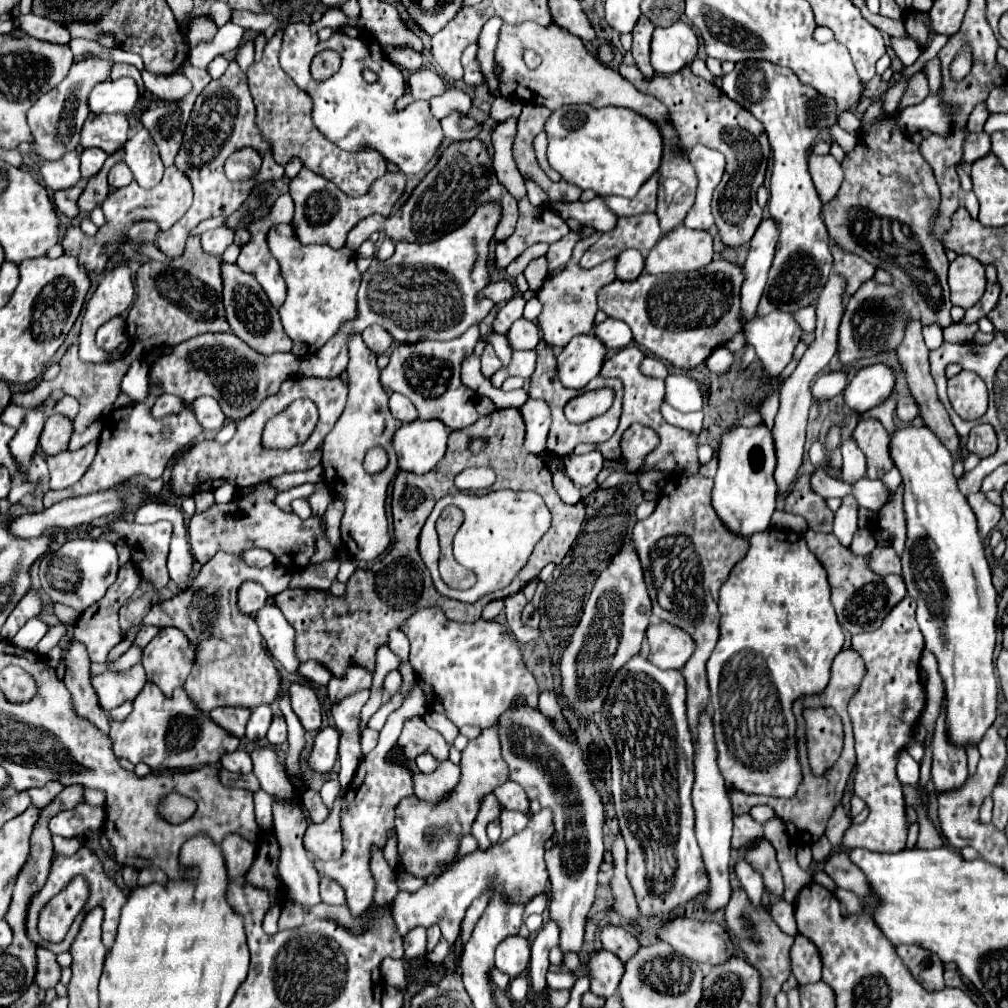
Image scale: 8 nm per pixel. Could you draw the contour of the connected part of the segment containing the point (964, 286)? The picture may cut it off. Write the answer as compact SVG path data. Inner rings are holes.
M957 256L949 266L951 302L971 308L985 292L985 266L969 256Z

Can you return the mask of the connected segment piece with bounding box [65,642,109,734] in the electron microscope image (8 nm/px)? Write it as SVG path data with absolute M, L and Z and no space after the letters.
M73 642L69 652L65 654L67 660L67 672L65 672L65 686L71 692L73 698L73 710L103 730L105 734L109 732L109 718L101 710L97 702L97 692L91 686L91 672L89 672L89 656L83 644Z

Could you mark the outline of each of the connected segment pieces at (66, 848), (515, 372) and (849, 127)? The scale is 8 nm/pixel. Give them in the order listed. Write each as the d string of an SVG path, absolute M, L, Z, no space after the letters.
M53 836L53 854L61 854L61 856L73 856L79 848L79 840L77 838L61 838L61 836Z
M527 350L527 352L513 352L511 364L507 368L501 368L493 378L493 386L499 388L501 382L509 376L521 376L521 378L531 378L535 370L535 350Z
M843 112L838 119L838 125L849 133L858 133L861 129L861 123L851 112Z

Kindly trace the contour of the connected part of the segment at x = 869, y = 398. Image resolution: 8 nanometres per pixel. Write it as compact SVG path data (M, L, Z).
M885 364L861 368L847 388L843 390L845 404L853 412L867 412L869 408L885 402L895 388L895 376Z

